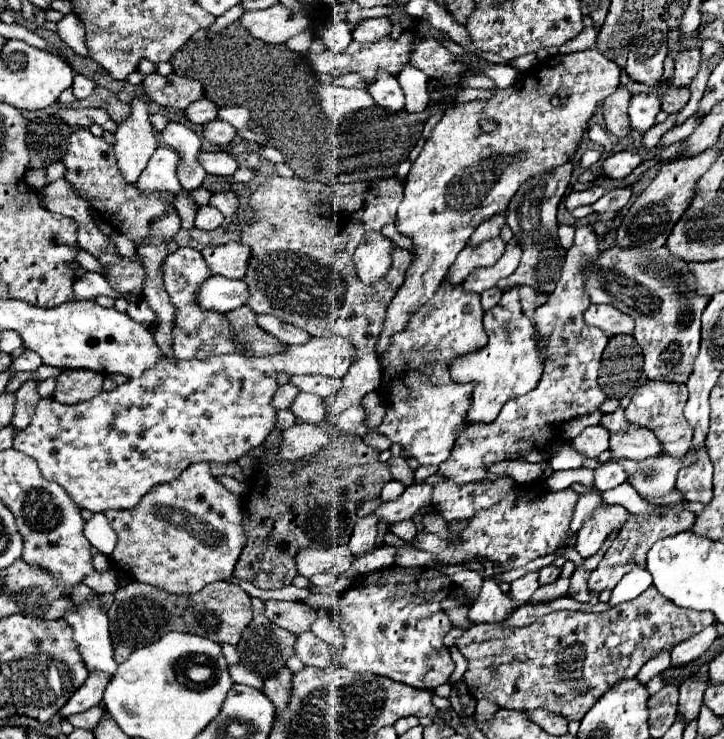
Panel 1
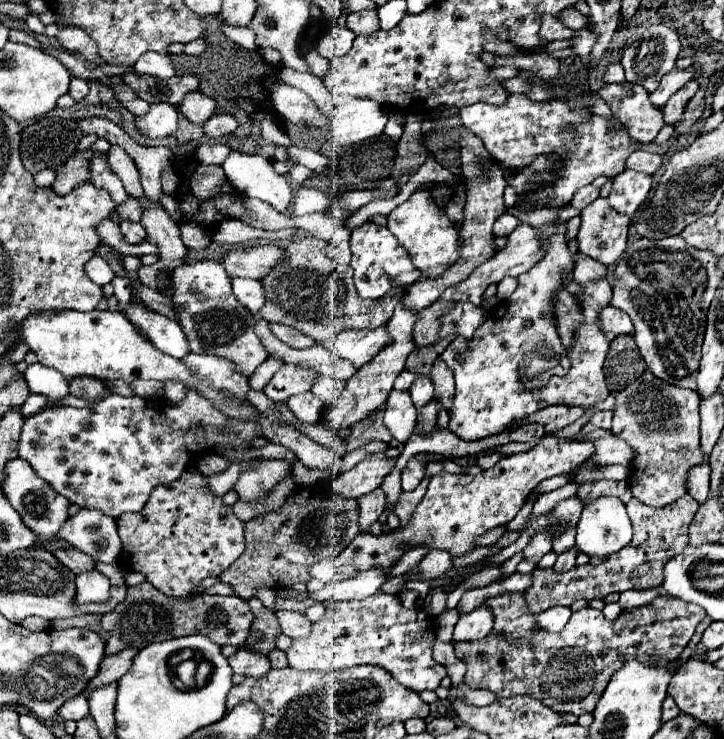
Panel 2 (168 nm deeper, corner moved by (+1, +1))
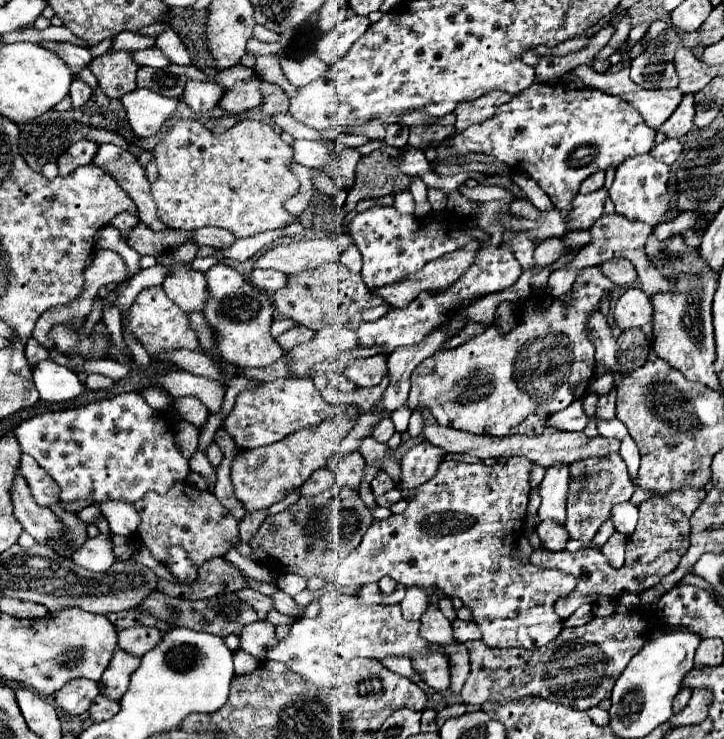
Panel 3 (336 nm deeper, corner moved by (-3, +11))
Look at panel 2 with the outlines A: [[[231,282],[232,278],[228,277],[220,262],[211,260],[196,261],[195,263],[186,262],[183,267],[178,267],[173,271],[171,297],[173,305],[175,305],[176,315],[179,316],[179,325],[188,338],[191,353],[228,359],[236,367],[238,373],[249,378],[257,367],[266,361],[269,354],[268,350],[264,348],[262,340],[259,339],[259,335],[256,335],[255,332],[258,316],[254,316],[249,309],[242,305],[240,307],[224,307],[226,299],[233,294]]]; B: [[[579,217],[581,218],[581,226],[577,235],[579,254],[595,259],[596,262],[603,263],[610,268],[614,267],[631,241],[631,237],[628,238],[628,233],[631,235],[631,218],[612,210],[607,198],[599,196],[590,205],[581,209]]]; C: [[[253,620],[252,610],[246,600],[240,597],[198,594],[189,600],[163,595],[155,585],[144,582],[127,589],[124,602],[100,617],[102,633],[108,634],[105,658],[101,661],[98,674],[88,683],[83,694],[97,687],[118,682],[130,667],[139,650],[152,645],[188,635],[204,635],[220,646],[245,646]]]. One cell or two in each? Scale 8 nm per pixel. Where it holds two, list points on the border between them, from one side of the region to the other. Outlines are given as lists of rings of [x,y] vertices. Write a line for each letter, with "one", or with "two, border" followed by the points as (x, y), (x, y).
A: one
B: one
C: two, border (138, 650), (135, 647), (126, 647), (105, 656)

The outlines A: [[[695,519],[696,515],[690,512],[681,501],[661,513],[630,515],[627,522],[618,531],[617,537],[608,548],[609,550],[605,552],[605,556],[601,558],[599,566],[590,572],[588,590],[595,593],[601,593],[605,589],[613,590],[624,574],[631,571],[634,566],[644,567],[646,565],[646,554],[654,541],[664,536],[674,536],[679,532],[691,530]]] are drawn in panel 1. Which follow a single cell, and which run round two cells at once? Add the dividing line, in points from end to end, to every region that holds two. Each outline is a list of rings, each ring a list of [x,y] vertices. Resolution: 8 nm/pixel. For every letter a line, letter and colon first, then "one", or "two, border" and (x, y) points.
A: one

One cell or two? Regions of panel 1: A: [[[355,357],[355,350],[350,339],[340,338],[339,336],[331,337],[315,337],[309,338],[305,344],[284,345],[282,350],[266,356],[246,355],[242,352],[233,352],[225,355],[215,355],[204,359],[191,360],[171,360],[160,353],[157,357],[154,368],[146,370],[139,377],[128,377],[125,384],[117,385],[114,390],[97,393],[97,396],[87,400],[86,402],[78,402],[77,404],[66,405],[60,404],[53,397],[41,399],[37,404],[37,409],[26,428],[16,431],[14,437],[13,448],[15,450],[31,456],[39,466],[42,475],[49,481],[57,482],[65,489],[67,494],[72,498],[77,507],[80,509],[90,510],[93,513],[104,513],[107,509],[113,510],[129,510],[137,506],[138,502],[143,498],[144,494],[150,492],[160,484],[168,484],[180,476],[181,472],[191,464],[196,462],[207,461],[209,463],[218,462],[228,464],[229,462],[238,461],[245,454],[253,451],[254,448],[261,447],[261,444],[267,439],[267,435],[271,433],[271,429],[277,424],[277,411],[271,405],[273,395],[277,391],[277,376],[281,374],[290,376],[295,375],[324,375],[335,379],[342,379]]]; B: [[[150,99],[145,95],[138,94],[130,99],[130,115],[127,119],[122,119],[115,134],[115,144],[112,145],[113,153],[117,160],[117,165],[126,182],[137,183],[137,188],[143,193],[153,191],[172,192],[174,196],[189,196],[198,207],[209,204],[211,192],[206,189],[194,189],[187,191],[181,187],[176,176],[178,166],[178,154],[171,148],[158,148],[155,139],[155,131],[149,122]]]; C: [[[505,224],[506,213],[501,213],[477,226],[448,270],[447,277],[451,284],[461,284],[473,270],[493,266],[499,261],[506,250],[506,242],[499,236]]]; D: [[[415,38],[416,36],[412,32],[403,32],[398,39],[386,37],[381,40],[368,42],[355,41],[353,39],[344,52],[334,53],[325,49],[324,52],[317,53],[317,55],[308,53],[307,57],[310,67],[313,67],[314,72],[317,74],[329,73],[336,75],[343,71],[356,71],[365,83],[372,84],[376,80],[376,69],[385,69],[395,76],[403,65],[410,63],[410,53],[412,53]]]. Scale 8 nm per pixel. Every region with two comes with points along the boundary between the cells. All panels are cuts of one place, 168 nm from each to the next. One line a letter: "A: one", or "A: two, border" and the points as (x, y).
A: one
B: two, border (157, 147), (148, 158), (146, 165), (136, 179), (137, 182)
C: two, border (498, 236), (490, 237), (477, 244), (467, 245)
D: one

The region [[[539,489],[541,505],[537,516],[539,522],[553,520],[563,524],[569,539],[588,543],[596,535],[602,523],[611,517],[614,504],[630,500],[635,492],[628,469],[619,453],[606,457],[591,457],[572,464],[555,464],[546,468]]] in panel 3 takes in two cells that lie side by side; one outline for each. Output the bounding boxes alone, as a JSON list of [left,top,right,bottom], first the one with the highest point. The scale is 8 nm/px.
[[563,452,635,543],[537,464,569,524]]

